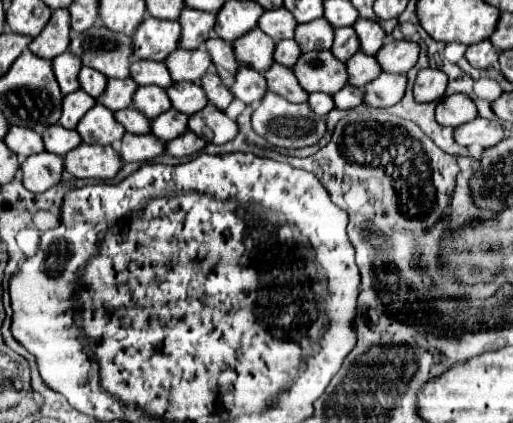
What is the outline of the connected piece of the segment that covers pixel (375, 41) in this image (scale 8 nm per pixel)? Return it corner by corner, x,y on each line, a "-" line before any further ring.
359,19
355,25
355,31
359,35
361,41
361,51
375,55
383,45
385,45
385,31
381,29
381,25
377,21
369,21
369,19

